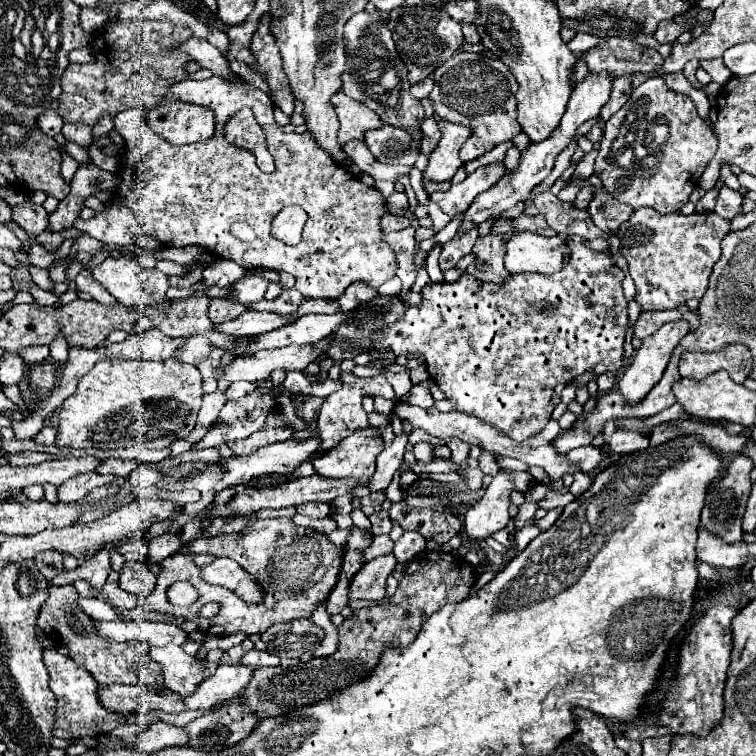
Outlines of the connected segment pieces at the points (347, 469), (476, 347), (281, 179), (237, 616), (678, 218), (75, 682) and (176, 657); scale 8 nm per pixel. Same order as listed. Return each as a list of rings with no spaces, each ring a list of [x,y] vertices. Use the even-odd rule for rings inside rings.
[[[355,432],[327,456],[315,458],[311,464],[321,478],[353,478],[363,480],[373,476],[375,458],[383,450],[383,440],[375,432]]]
[[[567,236],[567,246],[571,248],[571,260],[567,260],[561,272],[551,276],[513,274],[503,284],[483,284],[463,272],[453,284],[427,284],[423,288],[421,306],[407,308],[405,316],[397,324],[387,326],[371,338],[381,342],[383,350],[391,348],[395,356],[421,354],[431,378],[447,398],[457,402],[459,412],[487,420],[487,424],[493,424],[511,440],[531,438],[551,420],[551,394],[557,384],[565,384],[599,362],[613,374],[623,366],[623,344],[629,328],[628,301],[621,288],[625,274],[619,266],[613,266],[613,258],[607,256],[607,252],[591,250],[589,240],[581,236]],[[495,346],[517,346],[521,350],[515,354],[515,364],[511,360],[511,370],[515,368],[519,374],[515,374],[515,378],[503,378],[503,384],[509,384],[509,392],[507,388],[501,388],[501,398],[499,388],[485,382],[485,352]]]
[[[211,76],[211,78],[207,78],[207,80],[197,80],[197,82],[195,82],[195,80],[175,82],[175,84],[169,88],[169,92],[167,92],[167,96],[163,98],[163,102],[165,102],[165,104],[171,104],[171,102],[177,102],[177,100],[179,100],[179,102],[191,102],[191,104],[199,104],[199,106],[211,108],[211,110],[215,112],[215,116],[217,116],[215,136],[211,136],[211,138],[205,140],[205,142],[195,142],[195,144],[189,144],[189,146],[171,146],[171,144],[165,142],[161,136],[157,136],[153,130],[147,130],[147,124],[145,124],[145,114],[147,114],[147,112],[143,112],[143,110],[139,110],[139,108],[129,108],[129,110],[119,112],[119,114],[113,118],[113,122],[115,122],[115,132],[119,132],[121,138],[123,138],[123,142],[125,142],[125,148],[127,148],[125,168],[129,168],[129,170],[123,170],[123,172],[121,172],[121,184],[119,184],[119,190],[117,190],[117,198],[119,198],[119,200],[113,202],[111,206],[105,206],[105,210],[103,210],[101,214],[97,214],[97,216],[93,216],[93,218],[89,218],[89,220],[77,218],[75,224],[73,224],[73,228],[77,228],[77,230],[81,230],[81,232],[85,232],[85,234],[89,234],[89,236],[93,236],[93,238],[97,238],[97,240],[103,242],[103,244],[109,244],[111,248],[131,248],[131,246],[135,246],[135,238],[137,238],[137,236],[153,236],[153,238],[161,240],[165,246],[175,246],[175,248],[183,248],[183,246],[201,246],[201,248],[209,250],[211,254],[215,254],[215,256],[219,256],[219,258],[229,258],[229,260],[237,262],[237,264],[243,266],[245,270],[253,270],[253,268],[269,268],[269,270],[275,270],[275,272],[277,272],[277,270],[283,270],[283,272],[289,272],[289,274],[295,278],[295,288],[297,288],[305,298],[337,300],[337,298],[345,292],[345,288],[347,288],[351,282],[355,282],[355,280],[367,280],[371,286],[379,288],[381,284],[385,284],[387,280],[391,280],[391,278],[395,276],[397,258],[395,258],[395,252],[383,242],[383,232],[381,232],[381,226],[379,226],[379,218],[387,212],[387,202],[381,198],[381,194],[379,194],[375,188],[365,186],[353,172],[345,170],[341,164],[337,164],[335,160],[331,160],[331,156],[327,156],[327,154],[315,144],[315,138],[313,138],[309,132],[295,134],[295,132],[285,132],[285,128],[277,126],[275,120],[273,120],[273,102],[271,102],[271,98],[269,98],[265,92],[261,92],[259,88],[255,88],[253,84],[249,84],[249,82],[241,80],[241,78],[239,78],[239,80],[227,80],[227,78],[223,78],[223,76]],[[243,106],[249,106],[249,108],[253,110],[253,114],[255,114],[259,126],[263,128],[263,132],[265,132],[265,136],[267,136],[267,148],[269,148],[269,152],[271,152],[271,156],[273,156],[273,162],[275,162],[275,172],[271,172],[271,174],[263,174],[263,172],[259,170],[259,166],[255,164],[255,156],[253,156],[253,154],[249,154],[247,150],[241,150],[241,148],[229,144],[227,140],[223,140],[223,124],[225,124],[225,120],[227,120],[231,114],[239,112]],[[289,204],[301,206],[301,208],[309,214],[309,220],[307,220],[307,224],[305,224],[305,228],[303,228],[303,238],[301,238],[301,242],[299,242],[295,248],[289,248],[289,246],[285,246],[285,244],[279,242],[279,240],[273,240],[271,234],[269,234],[271,220],[277,216],[277,212],[279,212],[283,206],[289,206]]]
[[[269,518],[259,520],[251,526],[247,526],[241,534],[223,534],[215,538],[207,538],[201,534],[195,542],[189,546],[191,552],[199,554],[213,554],[216,557],[239,558],[239,564],[247,568],[257,580],[261,580],[261,586],[265,590],[265,598],[261,604],[245,604],[241,598],[237,598],[231,590],[207,584],[201,578],[201,570],[191,562],[187,556],[173,554],[161,562],[163,570],[157,576],[157,586],[151,592],[151,596],[141,600],[141,606],[145,610],[153,612],[169,612],[177,618],[185,618],[197,624],[197,628],[209,636],[223,636],[223,634],[263,634],[269,626],[279,622],[291,622],[297,618],[309,618],[317,602],[325,600],[331,588],[337,582],[337,574],[341,570],[341,556],[343,548],[327,542],[323,534],[319,534],[313,528],[297,526],[289,518]],[[173,582],[191,582],[199,598],[191,606],[175,606],[167,600],[167,588]],[[217,602],[219,612],[213,618],[201,618],[199,612],[205,604]]]
[[[639,208],[639,210],[635,210],[633,214],[631,214],[631,218],[627,220],[627,222],[623,222],[621,224],[621,228],[619,228],[619,232],[617,232],[617,238],[619,238],[619,242],[621,242],[621,254],[627,258],[627,262],[629,262],[629,274],[631,274],[631,278],[633,278],[633,282],[635,282],[635,288],[637,288],[637,294],[635,294],[635,300],[639,302],[639,306],[643,308],[643,310],[675,310],[679,304],[683,304],[683,302],[687,302],[689,298],[701,298],[703,294],[705,294],[705,290],[707,290],[707,284],[709,284],[709,276],[711,276],[711,268],[715,266],[715,262],[719,260],[719,256],[721,256],[721,240],[723,240],[723,236],[729,232],[729,222],[727,220],[723,220],[723,218],[719,218],[715,212],[693,212],[691,216],[683,216],[683,214],[679,214],[679,212],[671,212],[671,214],[659,214],[659,212],[655,212],[653,208]]]
[[[45,648],[43,650],[43,662],[47,666],[47,672],[51,676],[49,688],[53,690],[57,698],[57,722],[55,722],[55,736],[57,738],[83,738],[83,736],[101,736],[111,732],[115,726],[119,726],[119,716],[105,710],[99,700],[97,700],[97,690],[99,684],[95,678],[77,666],[71,658],[59,654],[55,648]]]
[[[163,646],[163,648],[151,648],[151,658],[163,668],[163,682],[169,690],[187,696],[191,694],[199,682],[203,682],[203,666],[197,662],[197,658],[183,652],[181,646]]]

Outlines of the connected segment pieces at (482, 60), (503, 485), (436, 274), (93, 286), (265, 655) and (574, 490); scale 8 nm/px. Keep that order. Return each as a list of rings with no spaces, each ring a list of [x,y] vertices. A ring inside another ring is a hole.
[[[459,50],[455,52],[455,56],[443,62],[431,76],[435,80],[435,86],[427,98],[433,104],[435,114],[451,124],[463,124],[471,128],[469,140],[459,150],[459,158],[463,162],[483,156],[493,146],[507,142],[521,132],[515,102],[515,92],[519,84],[511,70],[499,58]]]
[[[499,472],[491,480],[483,498],[475,502],[465,514],[465,534],[469,536],[469,540],[483,542],[491,538],[497,530],[507,526],[511,488],[513,488],[513,480],[505,472]]]
[[[437,242],[435,246],[428,253],[427,257],[427,272],[432,282],[437,283],[443,279],[443,272],[439,268],[438,259],[442,245]]]
[[[83,269],[75,279],[79,291],[89,293],[95,300],[107,306],[115,306],[119,303],[113,298],[92,276],[92,274]]]
[[[249,650],[243,658],[241,658],[241,664],[245,666],[253,666],[253,668],[263,668],[263,666],[277,666],[279,664],[279,658],[269,654],[269,652],[259,652],[259,650]]]
[[[575,472],[575,476],[573,476],[573,484],[569,486],[569,492],[571,494],[575,494],[575,496],[579,496],[579,494],[583,494],[589,486],[591,486],[591,476],[589,474],[585,474],[585,472]]]

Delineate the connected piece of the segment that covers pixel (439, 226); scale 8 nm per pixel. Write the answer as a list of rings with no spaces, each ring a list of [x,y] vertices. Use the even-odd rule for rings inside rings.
[[[431,202],[428,207],[429,217],[433,221],[433,231],[435,234],[441,231],[450,221],[451,218],[447,216],[435,203]]]

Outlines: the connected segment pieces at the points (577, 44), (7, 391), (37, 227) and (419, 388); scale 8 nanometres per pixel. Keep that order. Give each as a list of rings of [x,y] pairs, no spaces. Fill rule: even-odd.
[[[578,32],[567,45],[571,51],[578,55],[585,53],[592,47],[605,43],[606,40],[607,37],[597,37],[590,33]]]
[[[17,385],[1,386],[1,390],[8,399],[19,406],[19,410],[21,410],[23,418],[29,418],[29,416],[31,416],[31,412],[29,412],[29,408],[27,408],[25,400],[22,399],[20,390]]]
[[[23,202],[13,206],[13,220],[27,230],[29,236],[37,236],[49,224],[49,214],[43,206],[35,206],[31,202]]]
[[[417,384],[417,386],[411,386],[409,390],[409,402],[415,404],[415,406],[421,406],[421,408],[429,408],[429,406],[435,406],[435,398],[431,396],[429,392],[429,386],[427,384]]]

